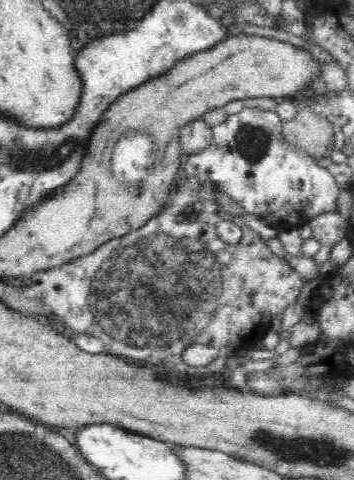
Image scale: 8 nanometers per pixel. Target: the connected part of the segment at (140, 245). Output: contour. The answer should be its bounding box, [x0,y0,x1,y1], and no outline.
[29,176,305,376]

